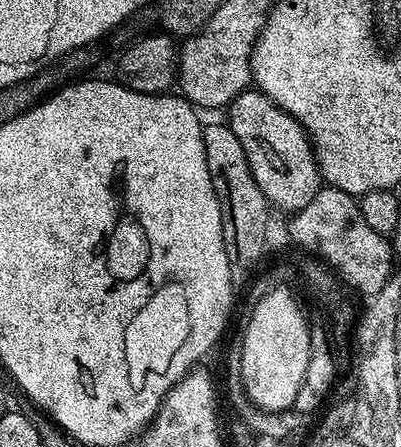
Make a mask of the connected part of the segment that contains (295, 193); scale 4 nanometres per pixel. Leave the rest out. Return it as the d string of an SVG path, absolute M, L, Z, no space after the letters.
M255 90L240 92L231 101L229 111L229 127L247 156L251 177L263 192L268 205L275 207L276 204L286 214L294 214L304 208L319 192L321 177L299 125Z

